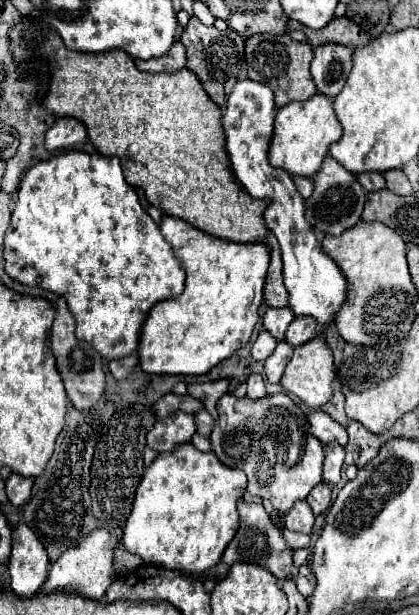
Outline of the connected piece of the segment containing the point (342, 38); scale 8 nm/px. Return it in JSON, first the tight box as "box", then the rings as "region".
{"box":[290,16,370,48],"region":[[[342,16],[342,18],[334,18],[330,20],[322,30],[312,30],[306,28],[304,24],[298,24],[294,20],[290,20],[292,30],[302,30],[306,34],[306,40],[312,48],[318,48],[322,44],[334,42],[334,44],[344,44],[348,48],[358,48],[370,42],[370,36],[366,32],[362,32],[350,18]]]}

